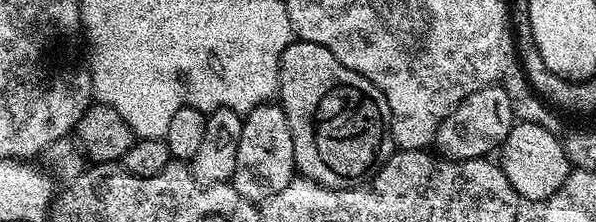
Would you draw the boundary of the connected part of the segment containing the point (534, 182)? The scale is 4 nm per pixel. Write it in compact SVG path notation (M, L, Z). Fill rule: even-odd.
M523 119L516 120L515 126L503 140L497 161L509 179L509 183L513 183L513 187L519 192L524 202L543 203L547 201L562 187L566 177L573 170L564 142L558 141L545 126L538 125L535 121L523 121Z

